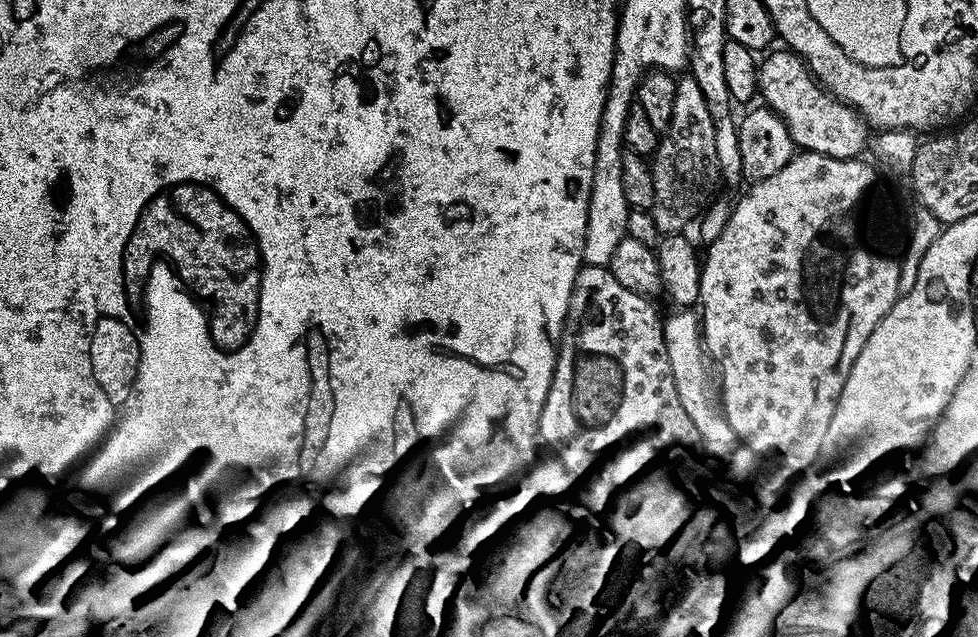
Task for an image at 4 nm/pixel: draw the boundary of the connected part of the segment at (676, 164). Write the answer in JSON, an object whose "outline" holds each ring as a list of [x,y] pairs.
{"outline":[[[684,74],[676,81],[673,117],[660,137],[660,145],[651,157],[650,167],[654,178],[655,202],[652,213],[655,225],[661,235],[679,235],[693,219],[694,222],[703,213],[711,201],[710,196],[716,184],[721,183],[718,150],[714,146],[714,118],[710,118],[710,106],[706,106],[706,98],[702,98],[702,90],[691,74]]]}

